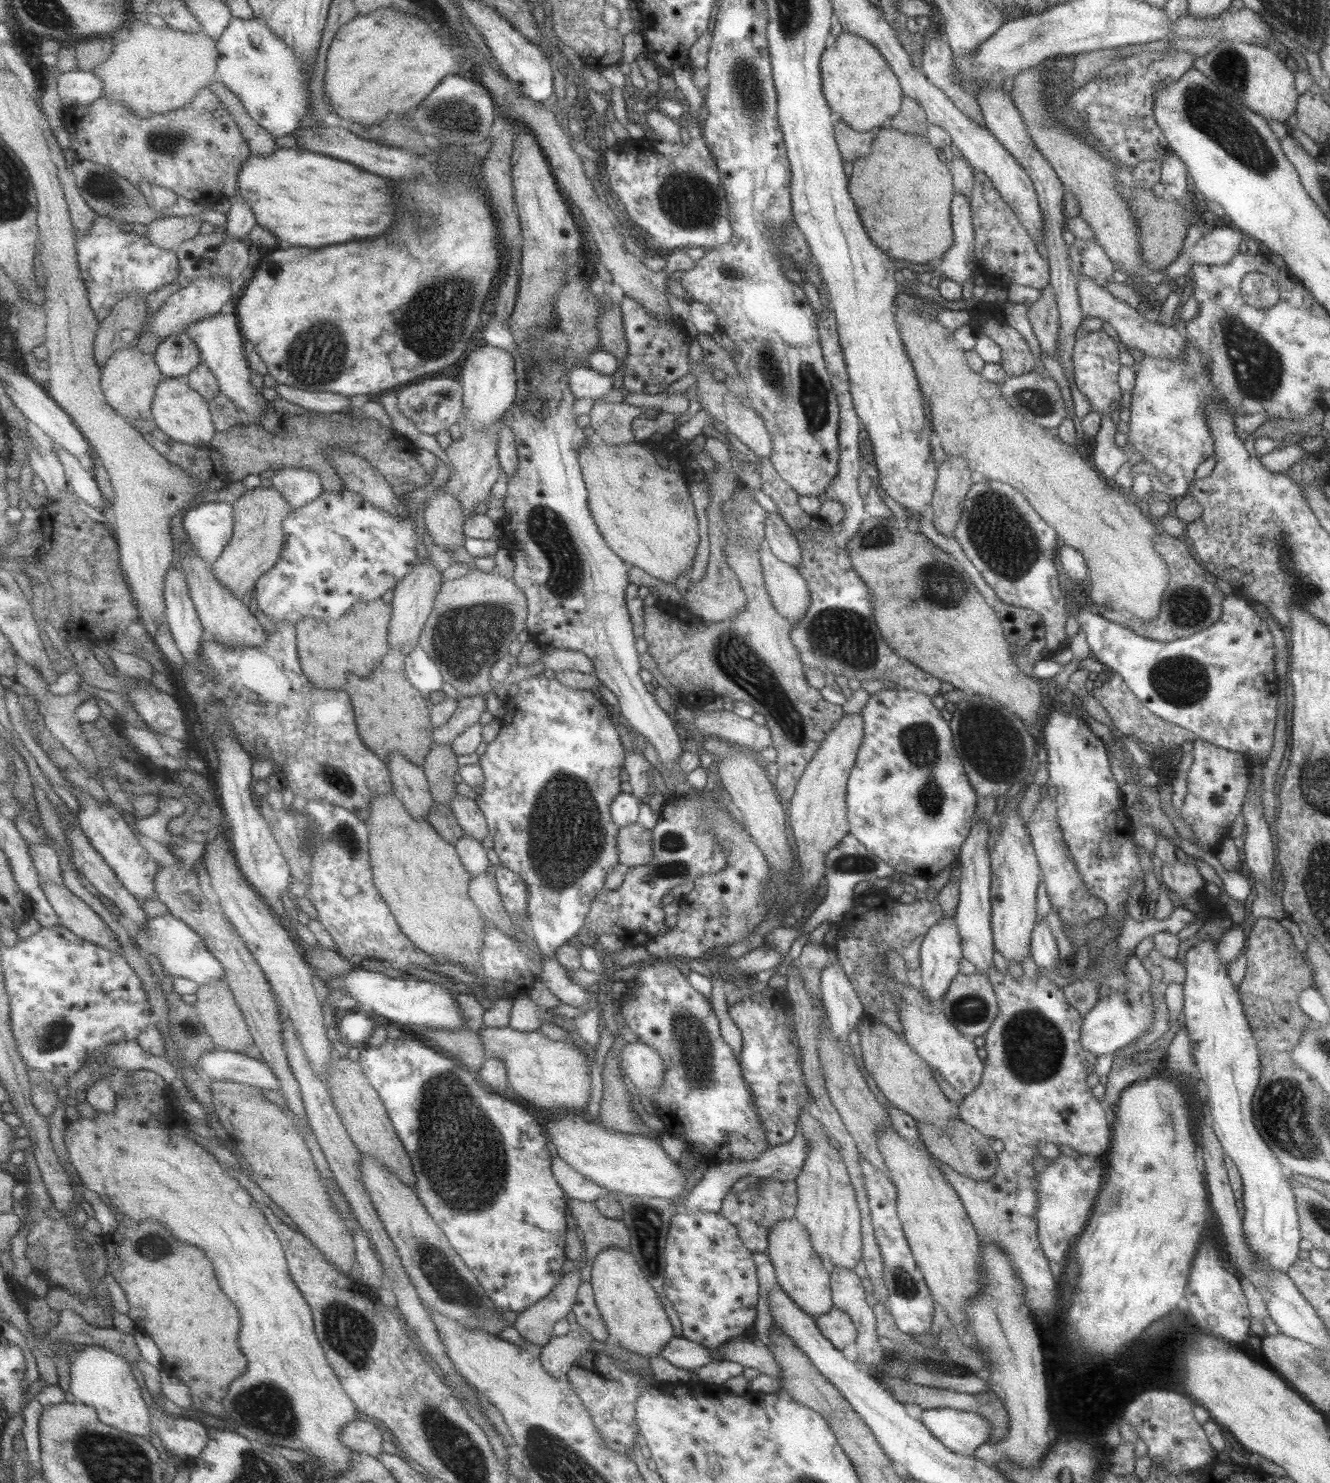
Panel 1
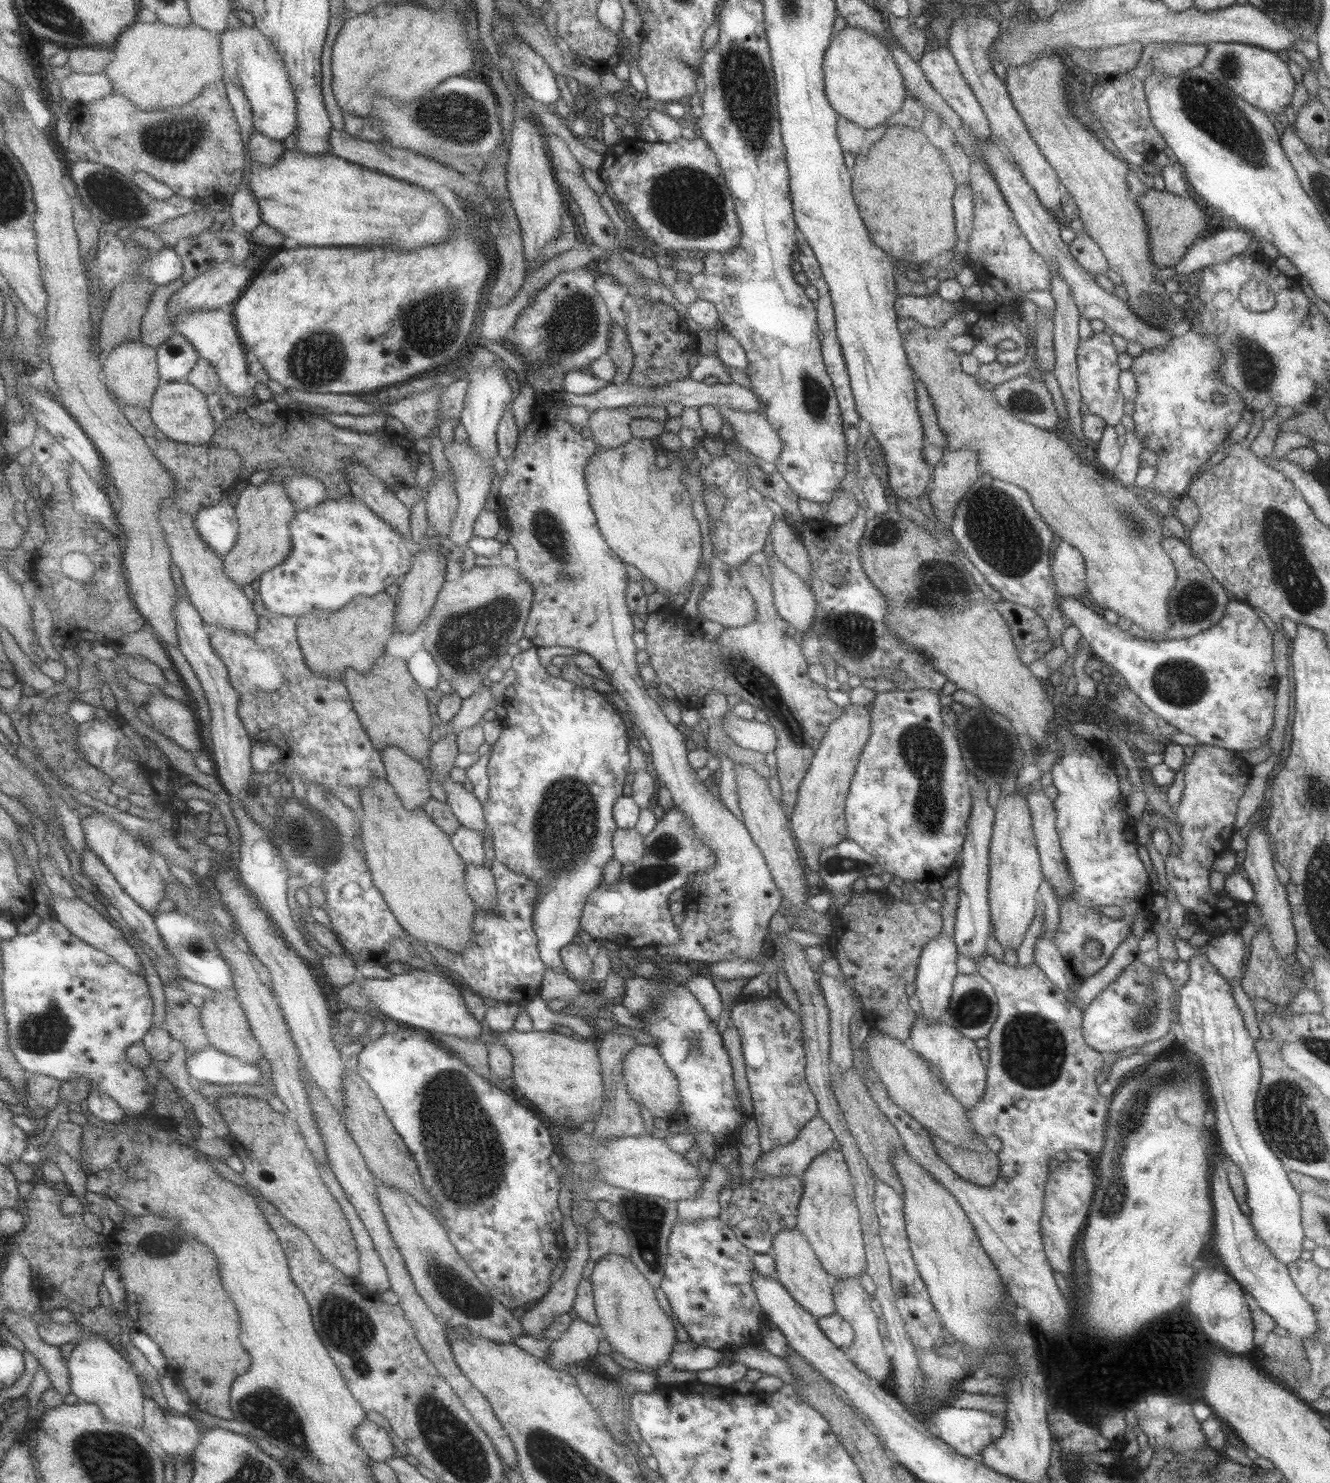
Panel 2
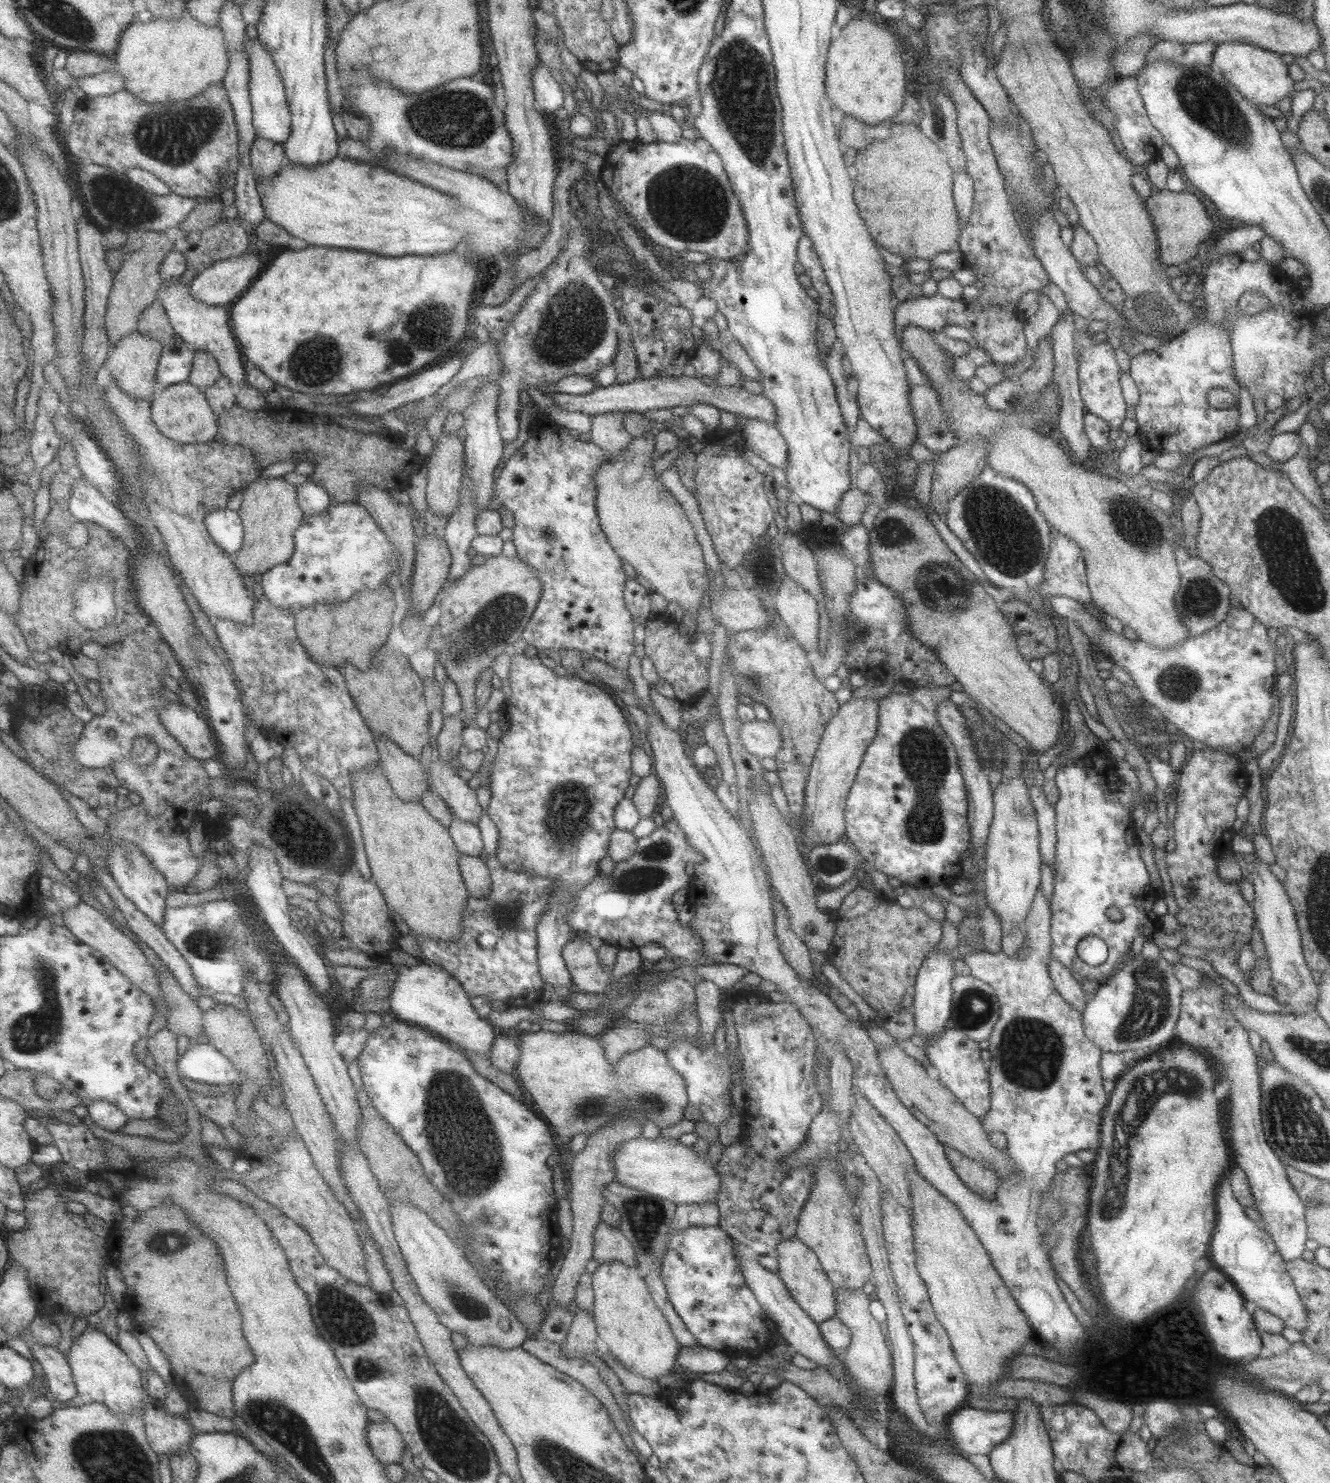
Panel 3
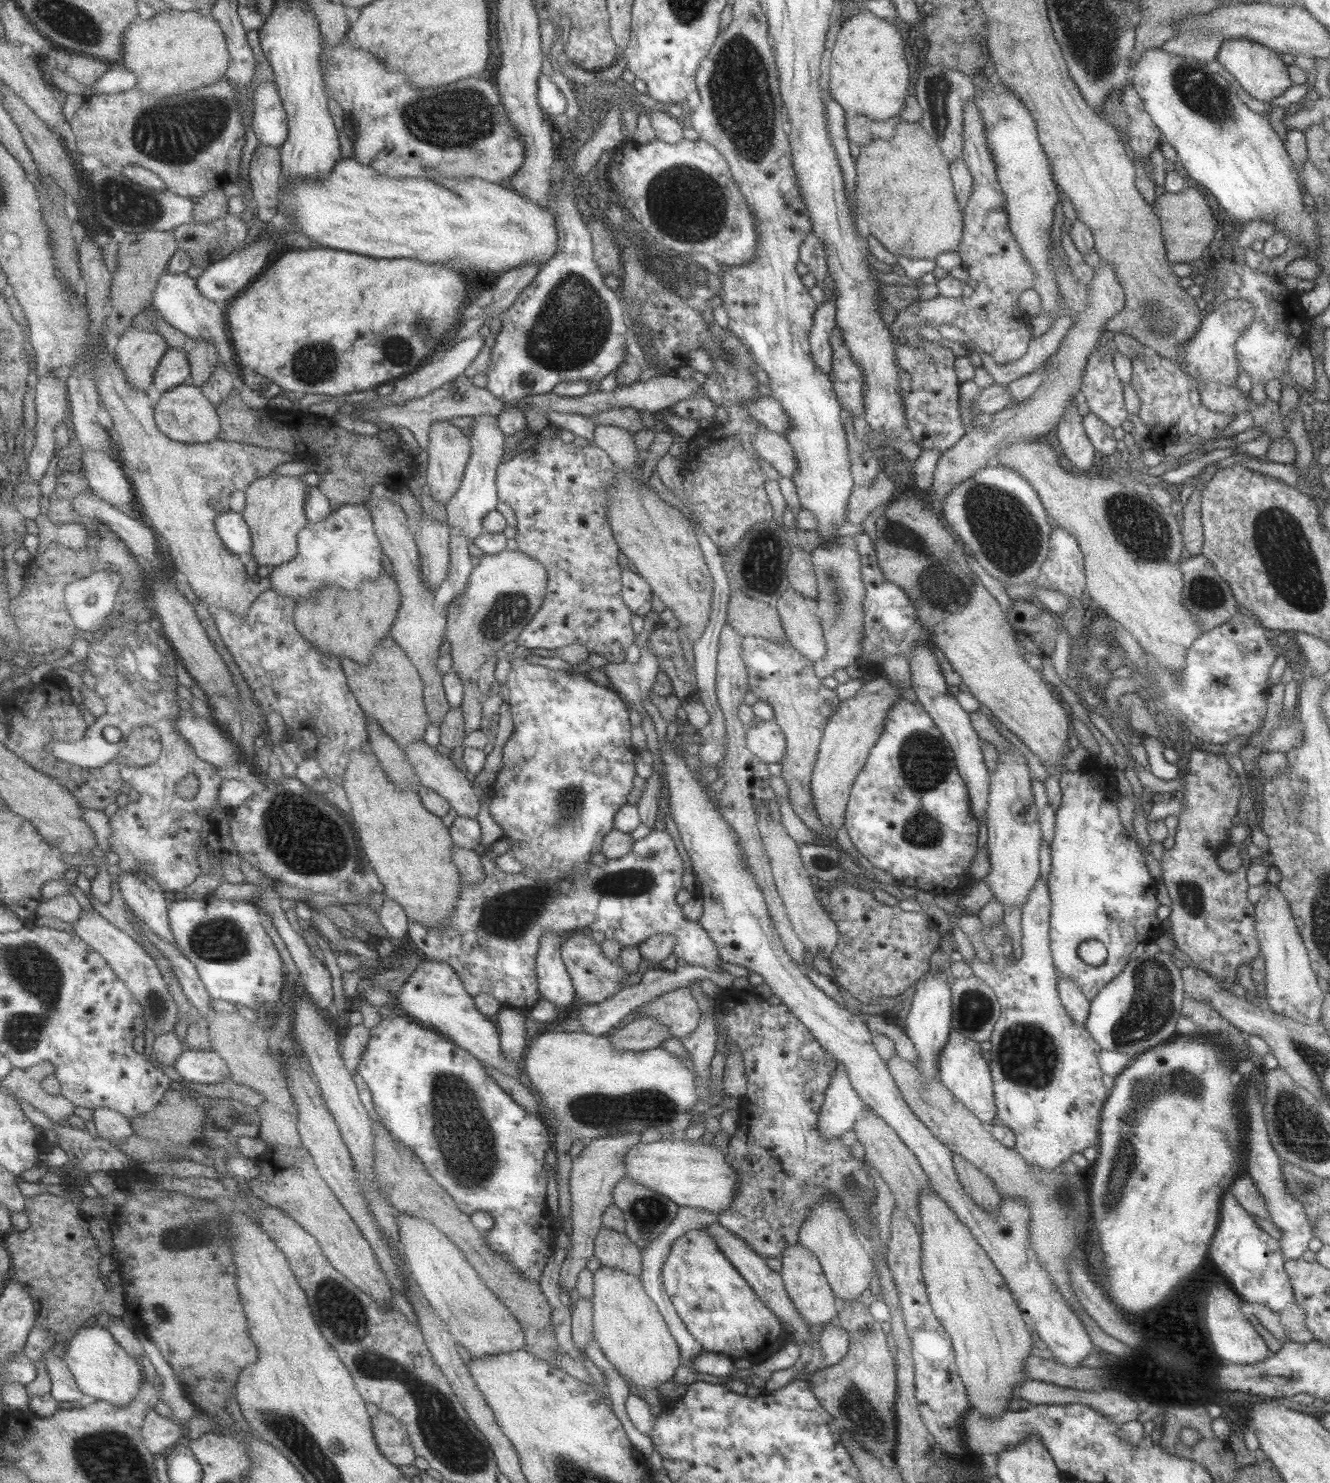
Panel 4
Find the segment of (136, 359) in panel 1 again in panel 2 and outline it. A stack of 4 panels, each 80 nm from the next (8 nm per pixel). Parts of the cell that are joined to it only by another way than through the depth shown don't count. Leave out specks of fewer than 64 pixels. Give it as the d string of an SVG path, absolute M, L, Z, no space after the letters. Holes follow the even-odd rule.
M141 338L122 342L103 362L106 373L106 385L109 387L116 402L122 402L137 408L152 406L154 396L160 387L160 368L158 367L158 349L141 341Z

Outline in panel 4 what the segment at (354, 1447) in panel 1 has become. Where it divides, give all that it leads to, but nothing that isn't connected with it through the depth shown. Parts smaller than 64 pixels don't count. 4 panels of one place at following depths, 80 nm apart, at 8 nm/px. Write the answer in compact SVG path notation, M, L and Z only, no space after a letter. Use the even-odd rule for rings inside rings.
M379 1410L370 1418L370 1424L373 1440L381 1456L395 1467L411 1467L416 1457L407 1439L407 1432L399 1425L399 1421Z

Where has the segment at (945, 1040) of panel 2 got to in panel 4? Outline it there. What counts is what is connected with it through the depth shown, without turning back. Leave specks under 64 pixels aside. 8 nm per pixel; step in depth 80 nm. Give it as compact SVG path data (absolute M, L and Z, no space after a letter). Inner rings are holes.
M951 1029L945 1044L936 1054L939 1082L982 1123L989 1126L994 1118L995 1103L993 1084L989 1073L988 1063L981 1057L979 1043L965 1038L959 1031Z

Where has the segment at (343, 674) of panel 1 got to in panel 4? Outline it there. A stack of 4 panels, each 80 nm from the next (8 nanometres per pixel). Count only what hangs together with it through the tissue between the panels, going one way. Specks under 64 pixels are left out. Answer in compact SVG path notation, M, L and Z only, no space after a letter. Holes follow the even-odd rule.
M383 570L381 578L363 580L354 590L345 590L342 586L324 586L313 595L313 599L296 601L295 628L311 641L319 650L338 656L353 658L359 664L367 664L378 644L389 636L400 610L400 591L396 581Z

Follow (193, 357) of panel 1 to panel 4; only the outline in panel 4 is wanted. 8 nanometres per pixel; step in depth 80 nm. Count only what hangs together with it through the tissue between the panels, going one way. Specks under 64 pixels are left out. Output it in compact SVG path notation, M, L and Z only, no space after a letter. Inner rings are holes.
M170 346L156 370L156 380L153 384L160 394L179 385L192 384L192 364L188 353L183 349Z

